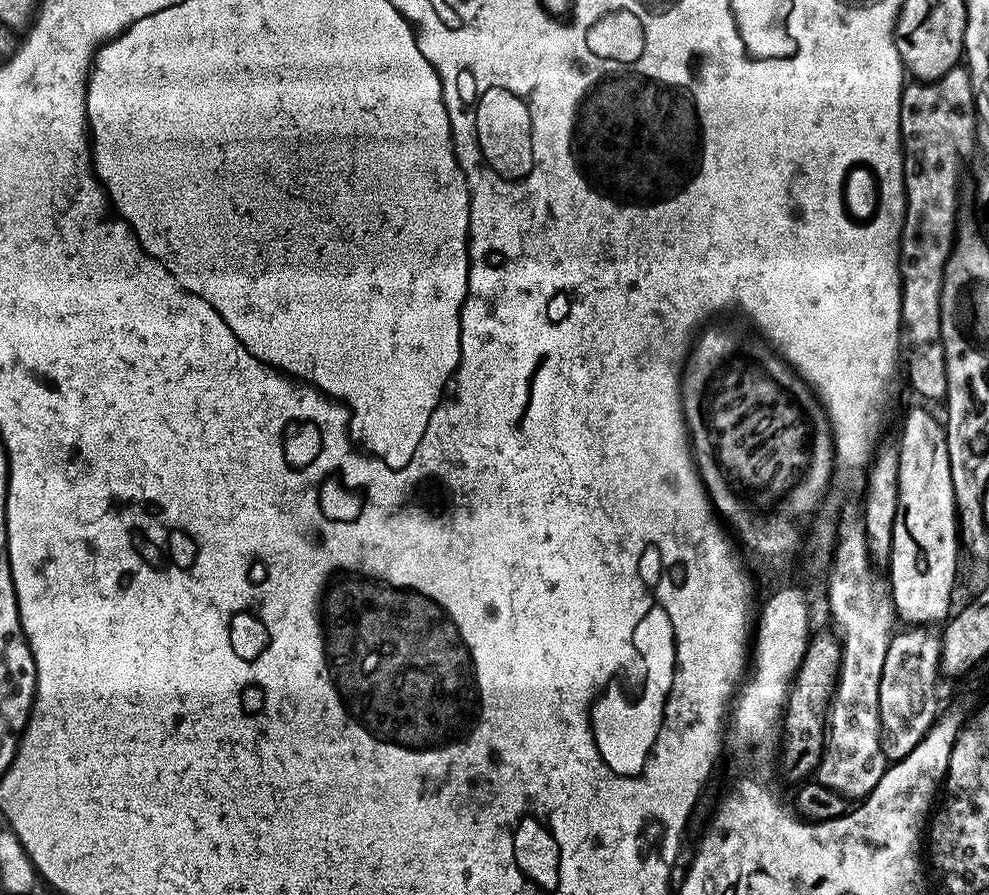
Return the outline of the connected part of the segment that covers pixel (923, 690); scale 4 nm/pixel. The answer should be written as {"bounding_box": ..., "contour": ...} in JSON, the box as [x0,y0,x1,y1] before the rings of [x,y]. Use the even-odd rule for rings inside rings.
{"bounding_box":[878,626,942,762],"contour":[[[908,626],[905,632],[897,631],[893,635],[890,646],[886,650],[886,662],[882,666],[882,682],[878,690],[878,706],[880,707],[880,727],[883,735],[880,737],[882,750],[889,762],[906,758],[936,721],[942,704],[936,701],[936,683],[942,680],[940,670],[940,632],[928,626]]]}

